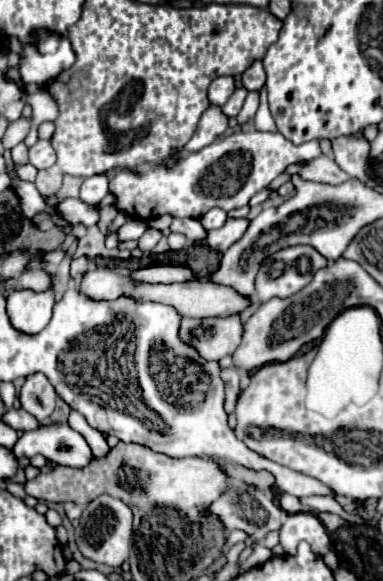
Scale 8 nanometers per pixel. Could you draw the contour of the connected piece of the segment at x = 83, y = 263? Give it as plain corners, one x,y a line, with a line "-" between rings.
88,257
74,259
74,261
72,261
72,267
70,267
70,275
72,275
74,279
82,279
82,275
84,275
90,267
92,267
92,263
90,263

